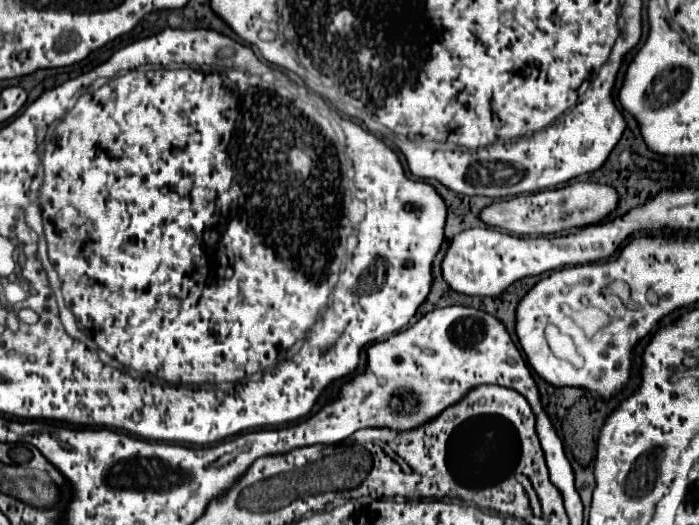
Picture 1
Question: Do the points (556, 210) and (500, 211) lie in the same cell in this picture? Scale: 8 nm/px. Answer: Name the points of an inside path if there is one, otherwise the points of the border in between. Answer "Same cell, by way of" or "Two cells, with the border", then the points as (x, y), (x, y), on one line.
Same cell, by way of (546, 227)

